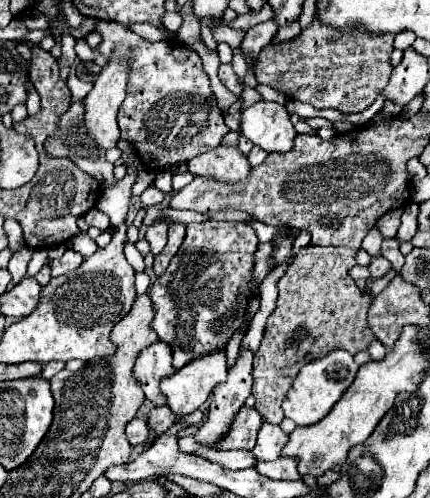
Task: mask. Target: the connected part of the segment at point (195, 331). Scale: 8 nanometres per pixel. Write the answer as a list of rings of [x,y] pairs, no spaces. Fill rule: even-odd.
[[[207,220],[201,224],[187,224],[187,236],[179,248],[179,254],[173,256],[169,268],[159,276],[149,294],[155,306],[153,326],[159,340],[167,342],[173,350],[173,368],[181,370],[187,362],[193,362],[199,356],[225,350],[229,338],[247,324],[247,308],[251,302],[251,280],[255,266],[255,250],[259,246],[255,230],[247,222],[215,222]]]

